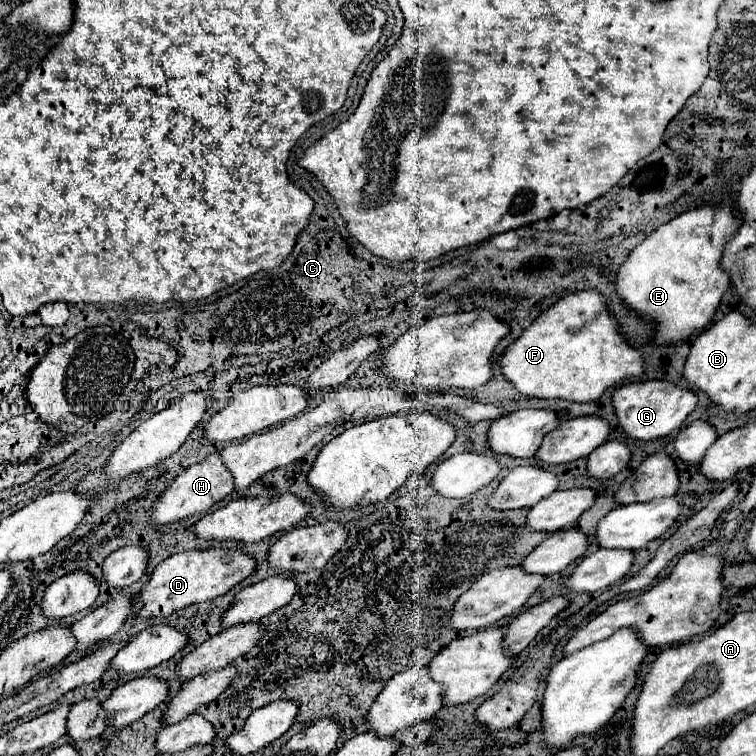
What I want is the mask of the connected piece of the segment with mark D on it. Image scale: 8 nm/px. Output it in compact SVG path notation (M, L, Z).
M212 548L212 550L190 550L190 552L172 554L156 566L150 580L136 594L134 604L140 604L140 610L136 610L134 616L144 620L166 618L174 614L176 610L188 608L190 604L208 602L232 590L246 576L250 576L254 568L256 568L256 562L238 550Z

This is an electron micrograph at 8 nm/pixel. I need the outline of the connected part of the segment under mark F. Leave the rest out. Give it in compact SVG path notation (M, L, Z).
M574 292L560 298L552 308L544 310L518 340L514 340L500 356L498 366L502 376L528 398L560 398L568 402L596 402L610 386L622 384L626 378L640 376L644 370L642 356L632 350L618 334L616 322L606 310L606 302L598 292Z

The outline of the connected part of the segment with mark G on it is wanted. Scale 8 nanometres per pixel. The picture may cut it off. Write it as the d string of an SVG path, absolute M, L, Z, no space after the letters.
M648 380L648 382L634 382L628 386L620 386L614 390L612 396L612 406L616 410L620 428L634 440L642 440L642 442L658 440L678 430L686 420L686 416L696 408L696 402L698 398L692 390L680 388L664 380Z

